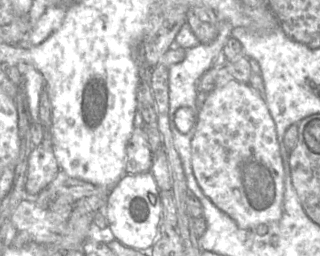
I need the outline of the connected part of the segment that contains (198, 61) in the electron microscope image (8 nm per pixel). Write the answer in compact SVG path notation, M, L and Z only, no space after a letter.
M220 21L216 38L207 44L199 43L197 46L186 50L185 59L169 67L169 120L170 128L178 128L181 132L189 131L194 121L198 122L198 109L196 99L198 95L197 83L209 69L223 48L232 37L234 27L228 21Z

